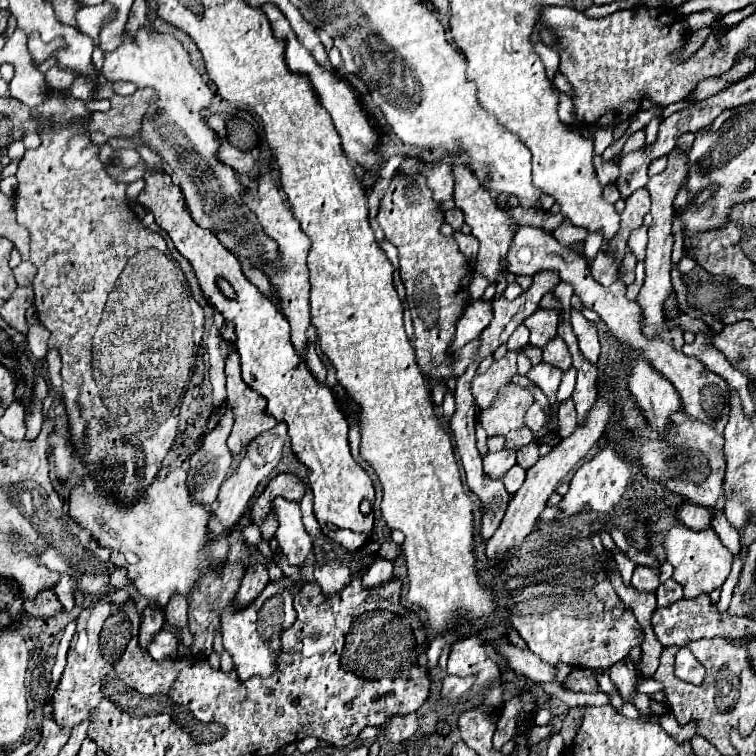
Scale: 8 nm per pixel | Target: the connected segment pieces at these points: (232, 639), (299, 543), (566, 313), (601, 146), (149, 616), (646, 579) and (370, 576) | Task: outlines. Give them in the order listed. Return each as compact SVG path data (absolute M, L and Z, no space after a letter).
M269 582L257 600L249 604L249 608L237 608L237 604L231 602L225 612L221 612L223 646L233 654L233 662L241 680L273 674L275 658L281 648L281 634L295 622L295 618L297 614L293 610L293 596L285 582Z
M277 496L271 506L275 510L277 524L279 524L275 532L275 540L283 550L283 554L287 556L289 564L301 566L313 550L313 540L301 522L299 504Z
M560 281L559 284L553 290L554 296L561 302L563 306L563 320L565 322L570 321L571 316L571 298L574 295L573 287L565 282Z
M605 126L595 131L594 143L596 143L596 148L594 154L602 155L606 148L613 143L613 129L614 126Z
M147 606L143 610L143 622L141 622L141 630L139 630L139 644L145 650L149 646L149 642L153 640L153 636L163 628L163 612L157 606Z
M637 566L631 578L631 586L637 590L657 590L659 588L659 568Z
M377 558L369 568L369 572L363 576L363 584L369 588L375 588L379 584L389 582L391 576L393 576L393 562L387 558Z

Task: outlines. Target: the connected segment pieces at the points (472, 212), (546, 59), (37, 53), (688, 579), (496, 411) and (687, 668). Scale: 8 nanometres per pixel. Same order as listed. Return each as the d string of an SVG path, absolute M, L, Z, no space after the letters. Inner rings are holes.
M455 158L453 162L453 178L455 178L455 208L463 210L465 214L465 222L471 226L471 234L479 240L481 248L479 248L479 256L477 256L477 266L475 272L483 274L489 282L493 282L499 274L501 268L505 268L505 258L507 258L507 250L513 242L515 230L519 224L529 224L529 226L539 226L545 228L547 232L553 232L561 222L563 222L563 214L551 214L551 212L533 212L533 208L509 208L509 210L501 210L497 208L497 204L491 200L491 194L485 192L485 188L481 188L481 182L477 180L477 176L473 176L473 172L469 172L469 168L465 168L465 164L461 164L461 160Z
M535 42L535 50L537 50L537 54L541 56L541 60L543 60L545 68L547 68L547 76L553 80L555 74L557 74L557 70L559 70L559 56L557 56L557 52L551 50L551 48L547 48L541 42Z
M33 32L33 36L29 36L29 44L27 46L29 46L29 52L31 52L35 64L43 64L49 58L49 54L53 54L57 48L61 48L61 40L53 40L53 42L45 44L37 36L37 32Z
M677 522L677 526L673 526L665 536L665 556L667 562L675 568L673 580L683 586L685 598L695 598L699 594L709 594L715 588L721 588L731 572L733 562L733 554L721 544L713 528L705 528L705 532L693 532L681 522Z
M507 384L497 392L493 404L481 410L481 424L489 436L507 436L511 430L521 430L525 426L525 412L533 402L531 390Z
M681 648L677 658L675 658L675 676L683 682L691 682L691 684L701 684L705 678L705 668L693 658L689 648Z

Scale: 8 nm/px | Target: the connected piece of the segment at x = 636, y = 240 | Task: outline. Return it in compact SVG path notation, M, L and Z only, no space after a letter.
M641 226L639 230L635 230L631 234L629 250L633 250L637 260L643 260L645 258L645 248L647 248L647 226Z

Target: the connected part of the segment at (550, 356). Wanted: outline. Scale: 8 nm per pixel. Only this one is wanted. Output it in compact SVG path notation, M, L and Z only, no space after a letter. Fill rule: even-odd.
M555 336L547 346L543 346L543 362L553 364L561 372L567 372L571 368L571 354L569 354L563 338Z

